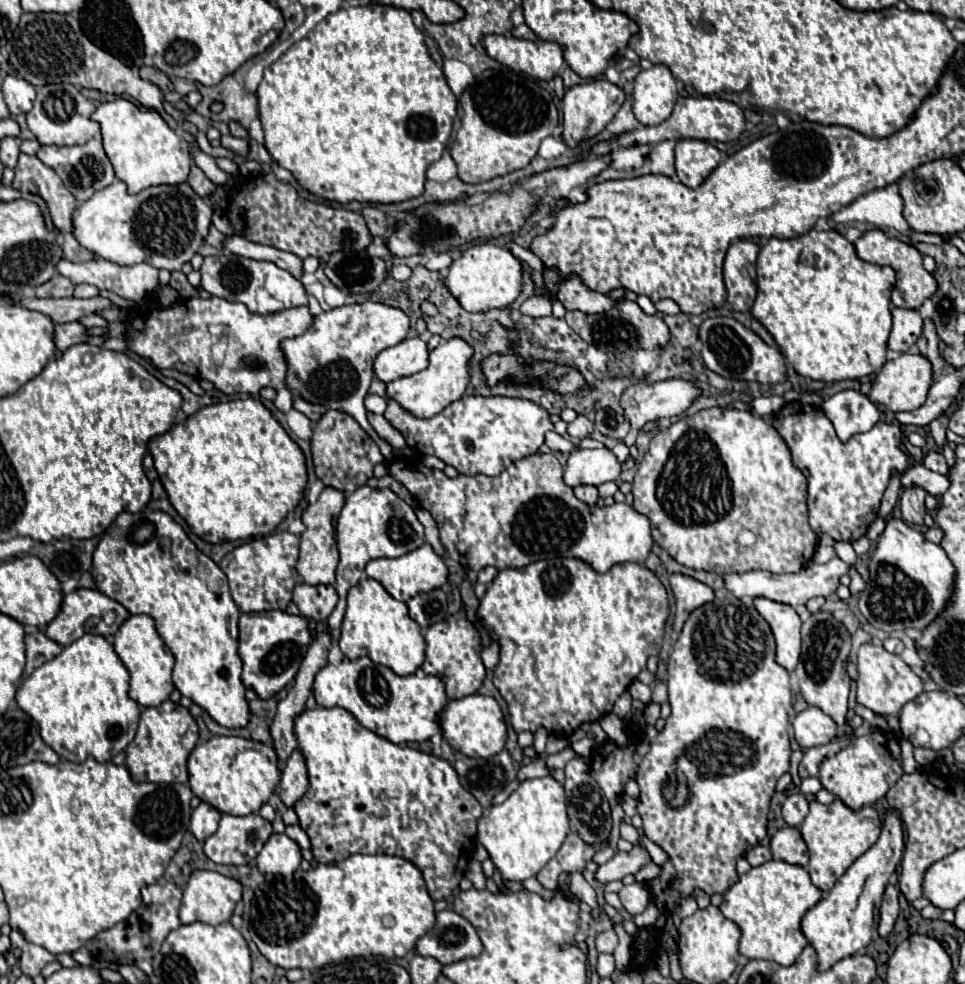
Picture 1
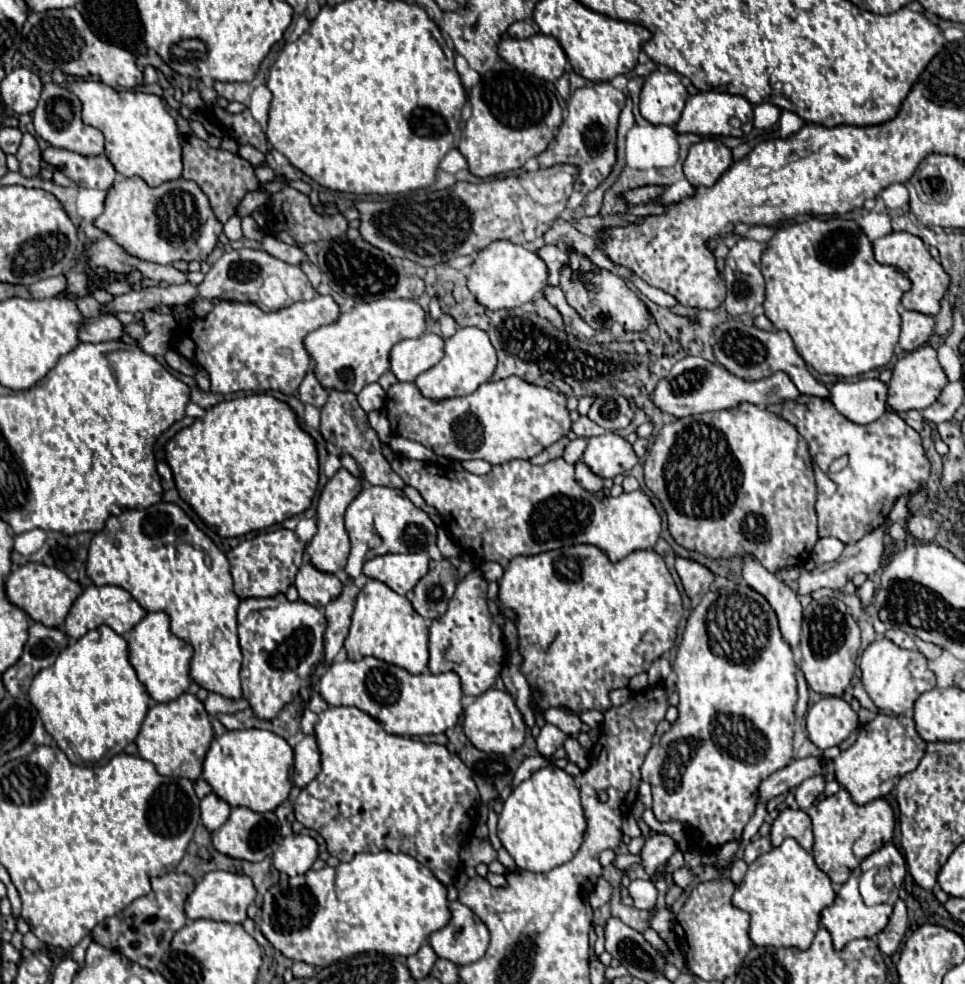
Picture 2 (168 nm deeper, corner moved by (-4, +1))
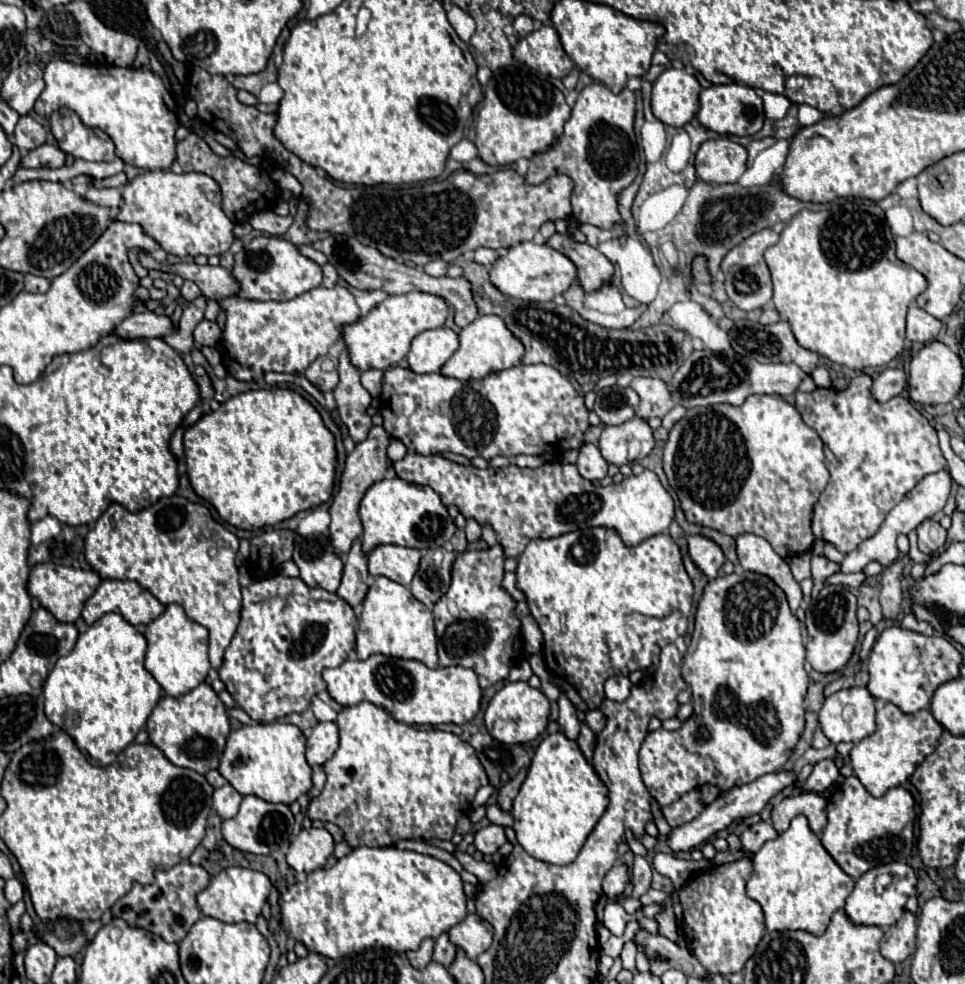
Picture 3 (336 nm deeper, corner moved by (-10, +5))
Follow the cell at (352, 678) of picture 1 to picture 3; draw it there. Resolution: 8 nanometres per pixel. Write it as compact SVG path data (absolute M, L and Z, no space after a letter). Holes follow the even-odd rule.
M371 655L367 661L343 661L335 669L325 669L323 679L329 695L343 707L371 701L405 725L441 725L471 721L481 703L481 687L473 669L437 667L429 669L419 661L405 661L385 655Z

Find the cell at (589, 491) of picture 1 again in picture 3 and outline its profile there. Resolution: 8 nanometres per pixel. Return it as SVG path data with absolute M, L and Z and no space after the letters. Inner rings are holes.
M585 443L581 447L581 453L579 453L579 459L575 465L577 465L579 473L589 481L601 481L607 475L605 459L601 457L599 449L595 445L589 445L589 443Z

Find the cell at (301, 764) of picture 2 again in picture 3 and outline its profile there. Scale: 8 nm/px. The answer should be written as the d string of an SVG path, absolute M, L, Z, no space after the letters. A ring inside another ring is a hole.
M317 723L307 739L307 763L311 767L325 765L339 747L335 723Z

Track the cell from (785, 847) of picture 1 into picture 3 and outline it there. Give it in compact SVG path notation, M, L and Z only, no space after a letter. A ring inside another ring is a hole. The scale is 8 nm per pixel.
M801 793L797 797L785 797L775 809L773 809L773 827L777 833L787 831L793 817L805 815L809 821L811 831L821 833L821 829L827 823L827 801L817 793Z

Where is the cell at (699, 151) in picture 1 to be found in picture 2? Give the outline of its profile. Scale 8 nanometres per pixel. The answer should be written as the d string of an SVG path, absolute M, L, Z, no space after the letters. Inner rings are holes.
M704 138L689 149L683 163L685 177L695 187L711 187L733 163L731 149L717 138Z

